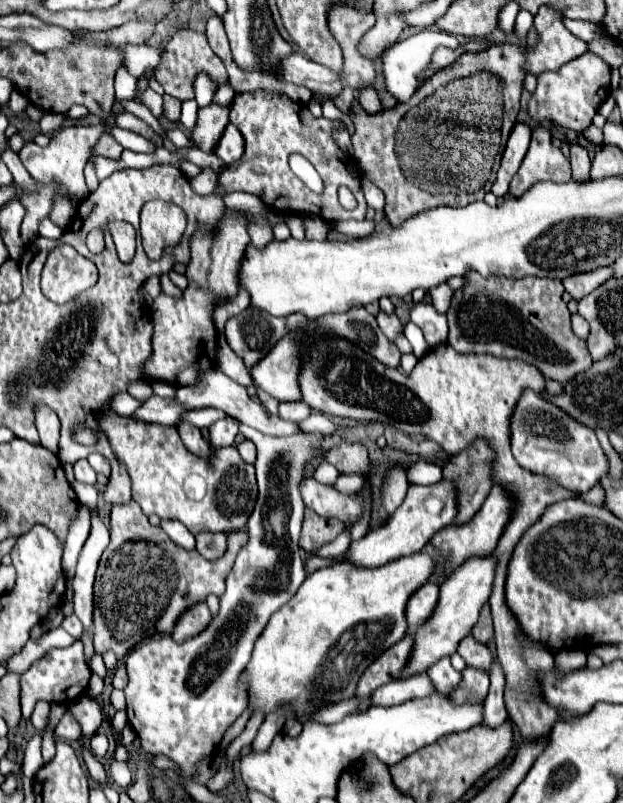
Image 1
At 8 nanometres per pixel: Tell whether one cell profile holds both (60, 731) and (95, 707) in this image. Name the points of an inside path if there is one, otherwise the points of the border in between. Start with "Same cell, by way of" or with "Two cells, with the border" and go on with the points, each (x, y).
Two cells, with the border (67, 706), (71, 709), (71, 712), (75, 715), (75, 718), (78, 719), (79, 724), (82, 726), (83, 738)

